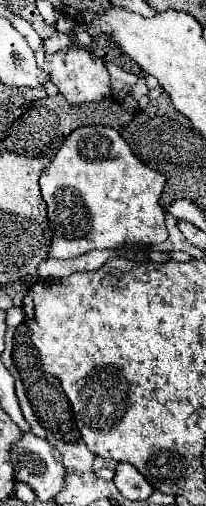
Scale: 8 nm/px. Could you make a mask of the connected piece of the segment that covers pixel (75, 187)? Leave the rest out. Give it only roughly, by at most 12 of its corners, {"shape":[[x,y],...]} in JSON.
{"shape":[[81,126],[41,174],[49,258],[165,242],[165,176]]}

